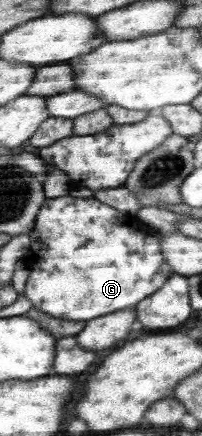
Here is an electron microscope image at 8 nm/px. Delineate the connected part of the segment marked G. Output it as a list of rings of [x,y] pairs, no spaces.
[[[63,190],[50,192],[30,236],[30,252],[23,258],[29,268],[25,298],[37,310],[65,320],[93,320],[115,310],[133,308],[137,302],[154,294],[174,274],[163,256],[162,236],[134,217],[123,217],[118,208],[93,198],[75,198]]]

